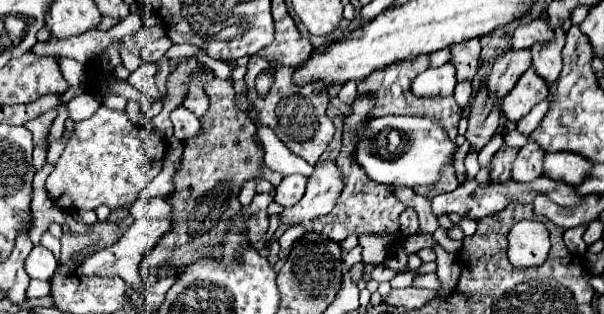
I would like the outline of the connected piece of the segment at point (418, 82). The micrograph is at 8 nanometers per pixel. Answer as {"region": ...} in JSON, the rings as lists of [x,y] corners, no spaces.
{"region":[[[445,63],[441,67],[429,67],[427,71],[419,73],[411,85],[413,95],[417,97],[427,97],[427,99],[435,99],[435,97],[449,97],[453,95],[453,89],[457,85],[455,79],[455,67]]]}

